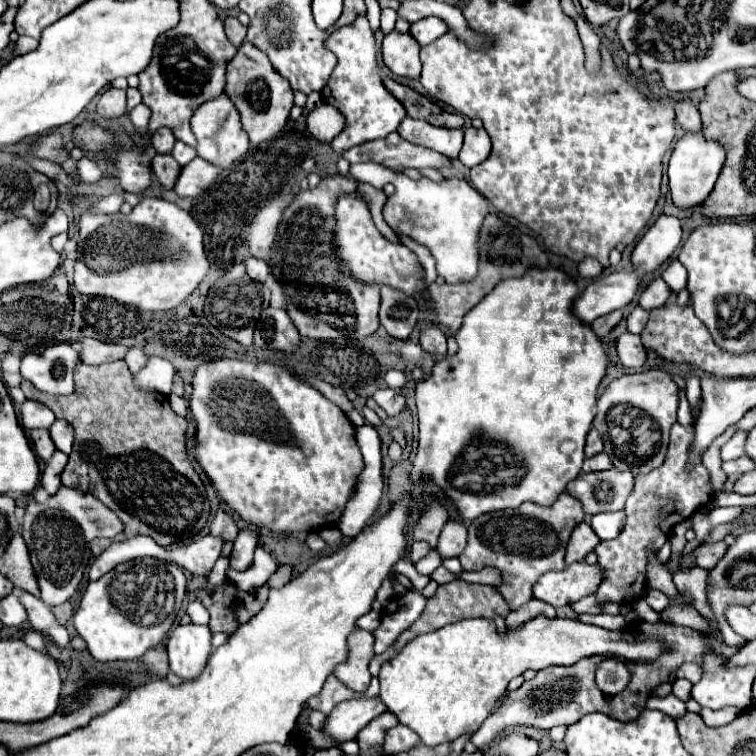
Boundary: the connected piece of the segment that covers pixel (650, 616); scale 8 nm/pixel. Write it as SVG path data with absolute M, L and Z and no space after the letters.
M643 598L636 601L632 607L637 612L639 618L643 621L648 621L652 624L661 621L660 614L653 611Z

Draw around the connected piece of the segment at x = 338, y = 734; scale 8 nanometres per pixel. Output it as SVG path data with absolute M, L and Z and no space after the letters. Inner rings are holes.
M355 697L351 701L339 703L333 713L327 717L323 731L329 733L333 739L349 741L355 739L357 733L371 723L375 717L387 711L387 705L381 697Z

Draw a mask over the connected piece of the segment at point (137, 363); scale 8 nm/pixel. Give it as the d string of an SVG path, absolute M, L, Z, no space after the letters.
M129 347L129 349L127 349L127 353L125 353L125 363L127 363L129 367L133 367L133 373L139 371L139 369L145 365L145 361L147 361L147 355L143 355L141 349L137 349L137 347Z

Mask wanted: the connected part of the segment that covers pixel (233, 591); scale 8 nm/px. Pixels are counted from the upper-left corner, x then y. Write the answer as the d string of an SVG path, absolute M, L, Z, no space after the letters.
M205 583L203 589L197 593L197 599L205 601L203 605L211 613L209 627L213 633L217 631L233 633L241 623L247 623L249 617L263 607L267 593L269 593L267 587L261 587L249 595L237 589L233 583L225 583L221 587L211 587Z

